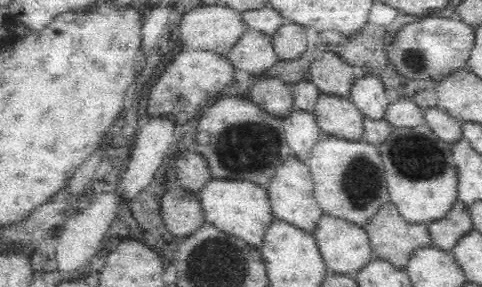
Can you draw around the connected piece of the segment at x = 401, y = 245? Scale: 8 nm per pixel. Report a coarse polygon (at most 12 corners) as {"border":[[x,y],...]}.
{"border":[[381,204],[362,227],[373,257],[397,269],[432,246],[426,224]]}

